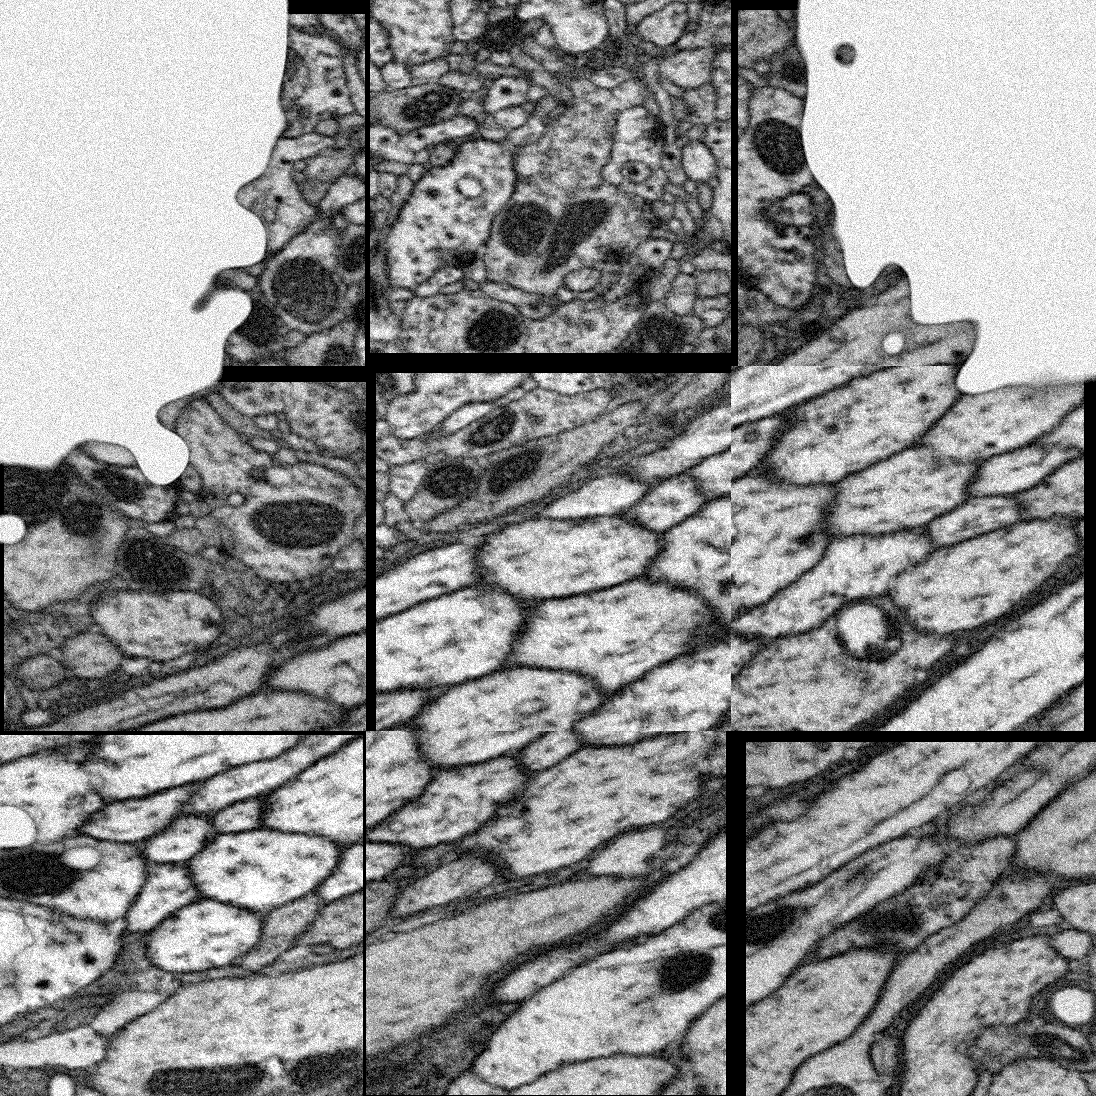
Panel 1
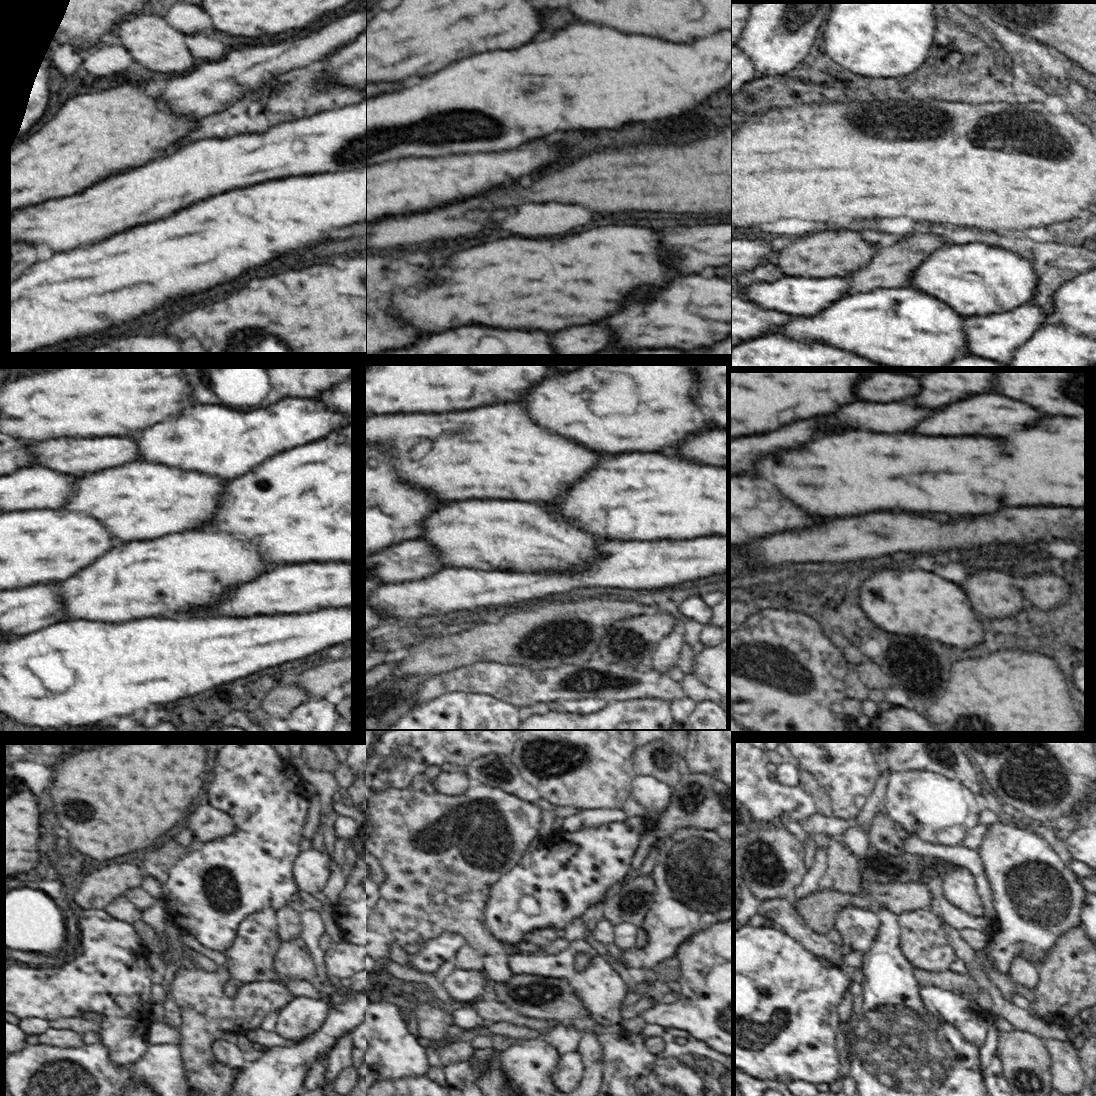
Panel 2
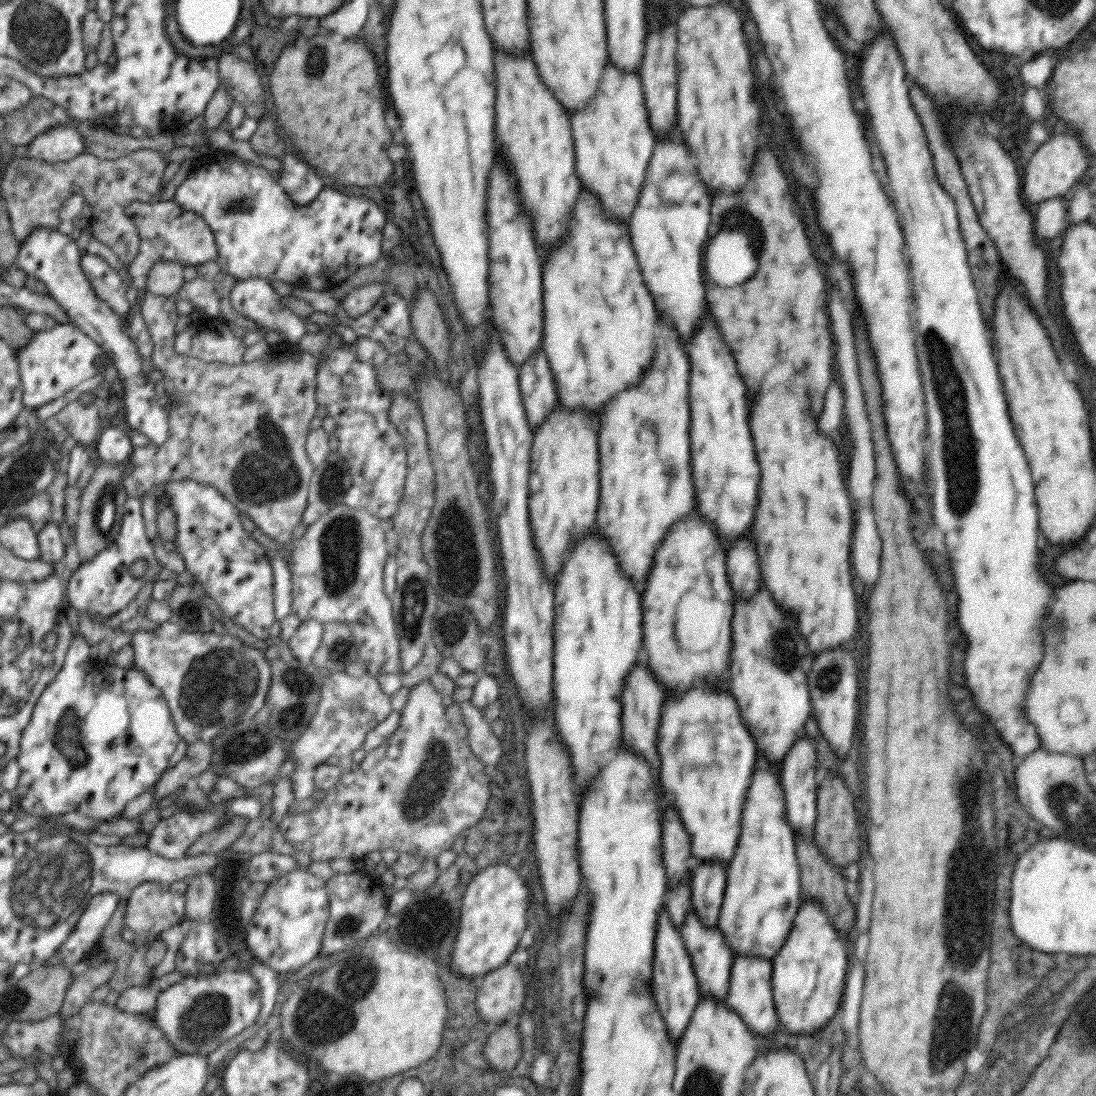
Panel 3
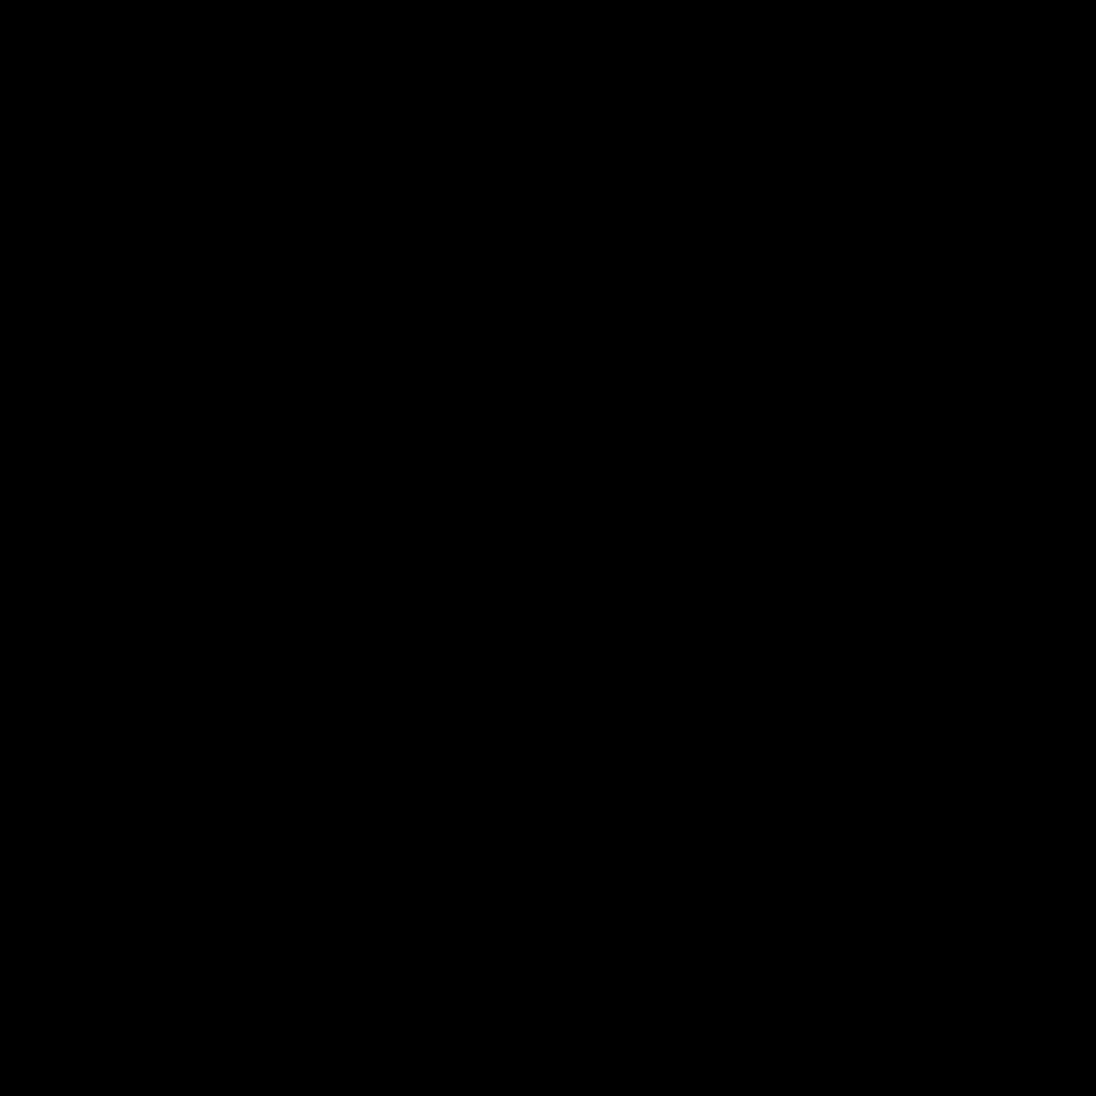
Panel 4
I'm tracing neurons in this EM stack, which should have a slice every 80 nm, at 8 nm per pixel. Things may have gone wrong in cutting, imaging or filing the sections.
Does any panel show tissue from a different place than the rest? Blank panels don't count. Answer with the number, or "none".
none

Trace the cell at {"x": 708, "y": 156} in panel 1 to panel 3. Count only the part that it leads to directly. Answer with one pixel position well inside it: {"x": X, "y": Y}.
{"x": 254, "y": 297}

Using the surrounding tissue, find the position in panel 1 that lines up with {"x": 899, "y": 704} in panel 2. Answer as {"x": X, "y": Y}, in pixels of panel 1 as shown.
{"x": 160, "y": 526}

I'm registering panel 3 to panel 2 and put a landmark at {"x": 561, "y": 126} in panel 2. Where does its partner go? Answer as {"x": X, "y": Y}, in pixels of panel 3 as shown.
{"x": 958, "y": 574}

